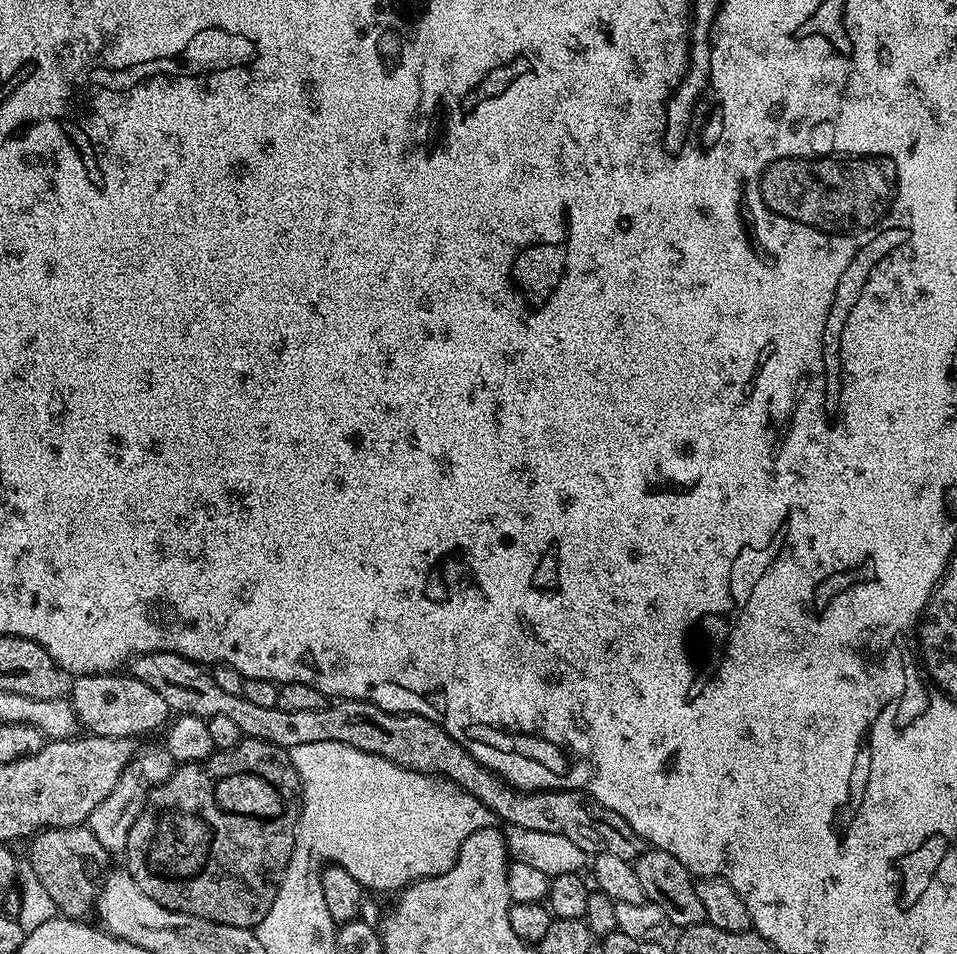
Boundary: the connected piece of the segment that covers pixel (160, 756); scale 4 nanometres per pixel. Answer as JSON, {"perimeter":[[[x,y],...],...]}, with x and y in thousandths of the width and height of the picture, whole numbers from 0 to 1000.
{"perimeter":[[[170,782],[155,784],[152,788],[143,787],[140,795],[134,798],[119,828],[115,828],[115,832],[111,832],[111,836],[107,836],[102,845],[98,845],[90,861],[90,866],[98,874],[98,878],[107,883],[107,887],[114,895],[129,894],[132,883],[136,878],[136,866],[140,866],[144,853],[150,847],[150,839],[155,835],[155,830],[164,822],[173,820],[173,816],[178,816],[178,811],[185,803],[176,785]]]}

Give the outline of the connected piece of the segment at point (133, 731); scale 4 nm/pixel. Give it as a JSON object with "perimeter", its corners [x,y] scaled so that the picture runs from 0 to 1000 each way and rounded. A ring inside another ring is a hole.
{"perimeter":[[[137,706],[125,708],[82,709],[74,714],[73,737],[85,760],[97,771],[135,774],[143,774],[149,767],[159,767],[162,763],[170,764],[178,751],[173,736],[169,736],[167,729],[157,719],[153,719],[153,715],[144,715]]]}

